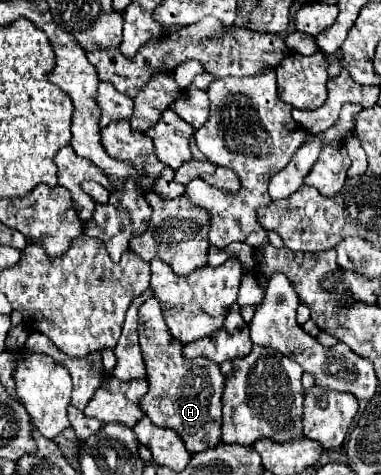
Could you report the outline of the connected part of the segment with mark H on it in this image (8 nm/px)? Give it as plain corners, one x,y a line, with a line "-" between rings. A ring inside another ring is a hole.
156,299
142,303
138,311
138,335
144,363
148,369
148,393
140,399
140,409
158,427
174,429
184,441
188,453
200,453
216,447
222,441
222,389
224,377
214,361
204,357
186,359
180,355
182,343
176,341
162,319
162,309

